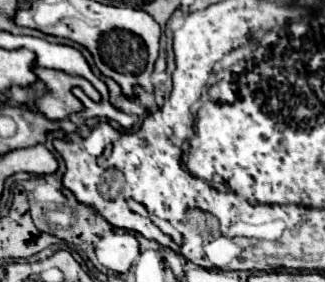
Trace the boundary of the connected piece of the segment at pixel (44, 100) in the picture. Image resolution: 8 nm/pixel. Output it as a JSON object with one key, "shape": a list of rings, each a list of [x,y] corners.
{"shape":[[[35,67],[33,69],[37,77],[41,77],[41,83],[45,85],[45,95],[37,99],[37,111],[43,113],[47,119],[65,119],[75,111],[81,111],[83,105],[71,95],[71,87],[81,87],[87,91],[87,97],[99,101],[101,95],[97,89],[77,75],[65,75],[61,71]]]}

